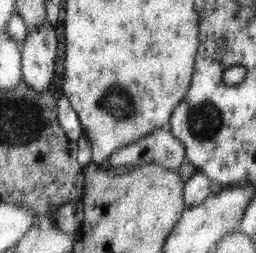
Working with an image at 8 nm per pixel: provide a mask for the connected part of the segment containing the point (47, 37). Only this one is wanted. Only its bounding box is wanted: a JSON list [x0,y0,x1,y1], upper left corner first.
[21,21,57,92]

